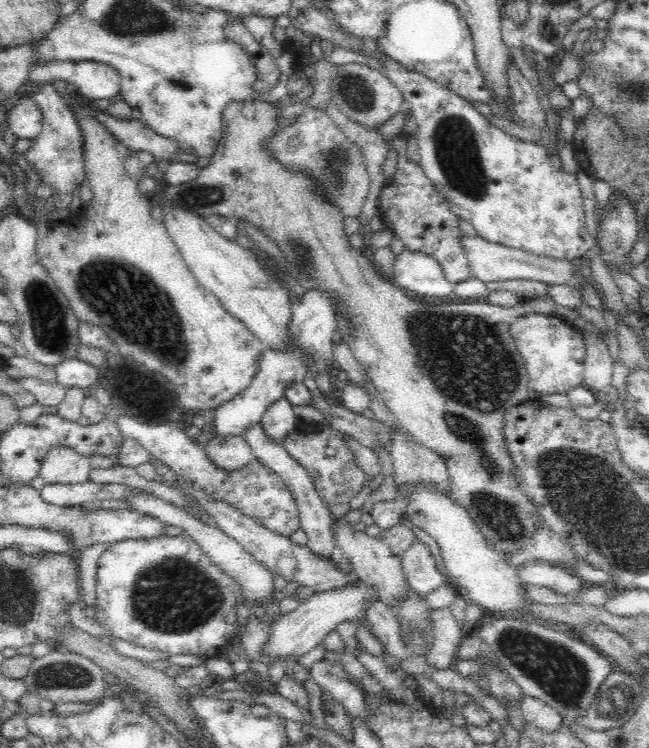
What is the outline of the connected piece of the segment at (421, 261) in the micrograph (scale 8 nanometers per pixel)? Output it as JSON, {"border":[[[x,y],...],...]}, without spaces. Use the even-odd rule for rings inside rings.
{"border":[[[404,249],[396,257],[393,269],[397,286],[420,299],[448,296],[455,286],[446,280],[440,263],[423,252]]]}

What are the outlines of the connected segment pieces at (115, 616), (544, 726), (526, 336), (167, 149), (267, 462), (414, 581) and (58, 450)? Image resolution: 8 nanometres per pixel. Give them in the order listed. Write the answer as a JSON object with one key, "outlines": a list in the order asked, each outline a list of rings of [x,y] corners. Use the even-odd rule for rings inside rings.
{"outlines":[[[[186,533],[108,544],[98,559],[96,581],[94,619],[116,639],[170,656],[192,654],[206,660],[223,653],[236,636],[236,606],[245,602],[241,585],[212,562]]],[[[524,694],[519,705],[525,723],[532,724],[537,731],[556,732],[564,726],[563,716],[541,700]]],[[[530,313],[519,316],[510,324],[510,336],[516,343],[520,356],[524,359],[527,368],[529,383],[527,387],[536,393],[558,394],[583,385],[584,356],[586,356],[586,343],[584,336],[574,330],[564,319],[556,315],[543,313]],[[552,320],[552,324],[550,324]]],[[[96,108],[93,110],[93,116],[117,139],[117,142],[134,152],[150,152],[156,162],[170,162],[181,152],[174,140],[157,134],[141,120],[114,118]]],[[[259,422],[254,424],[254,426],[250,426],[242,436],[250,445],[255,458],[264,466],[270,468],[270,470],[277,472],[278,476],[281,476],[286,483],[287,489],[290,490],[291,495],[294,497],[295,505],[298,509],[300,528],[308,537],[307,547],[318,556],[331,558],[335,542],[330,529],[330,526],[333,524],[332,519],[330,519],[330,509],[326,502],[324,502],[324,499],[316,492],[314,481],[307,473],[307,470],[295,458],[289,455],[282,442],[270,440],[265,435]]],[[[418,539],[400,557],[408,587],[420,597],[426,598],[430,592],[446,584],[436,566],[437,560],[430,553],[430,549]]],[[[54,446],[41,462],[39,476],[45,484],[78,484],[89,480],[91,462],[75,450]]]]}

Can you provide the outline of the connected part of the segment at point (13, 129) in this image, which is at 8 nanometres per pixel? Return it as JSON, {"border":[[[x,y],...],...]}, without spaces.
{"border":[[[21,95],[9,110],[8,135],[16,139],[34,139],[42,132],[42,112],[32,98]]]}

